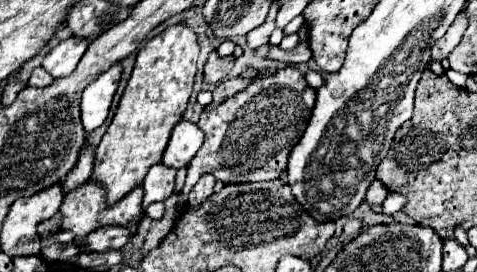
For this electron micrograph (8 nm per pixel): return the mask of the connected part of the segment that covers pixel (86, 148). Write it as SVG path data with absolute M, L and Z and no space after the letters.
M85 140L83 144L83 152L79 152L79 160L77 160L77 166L67 174L65 178L65 192L73 190L75 184L83 184L83 180L87 180L87 176L91 176L93 172L93 162L95 162L95 156L93 156L95 148L89 144L89 140Z

